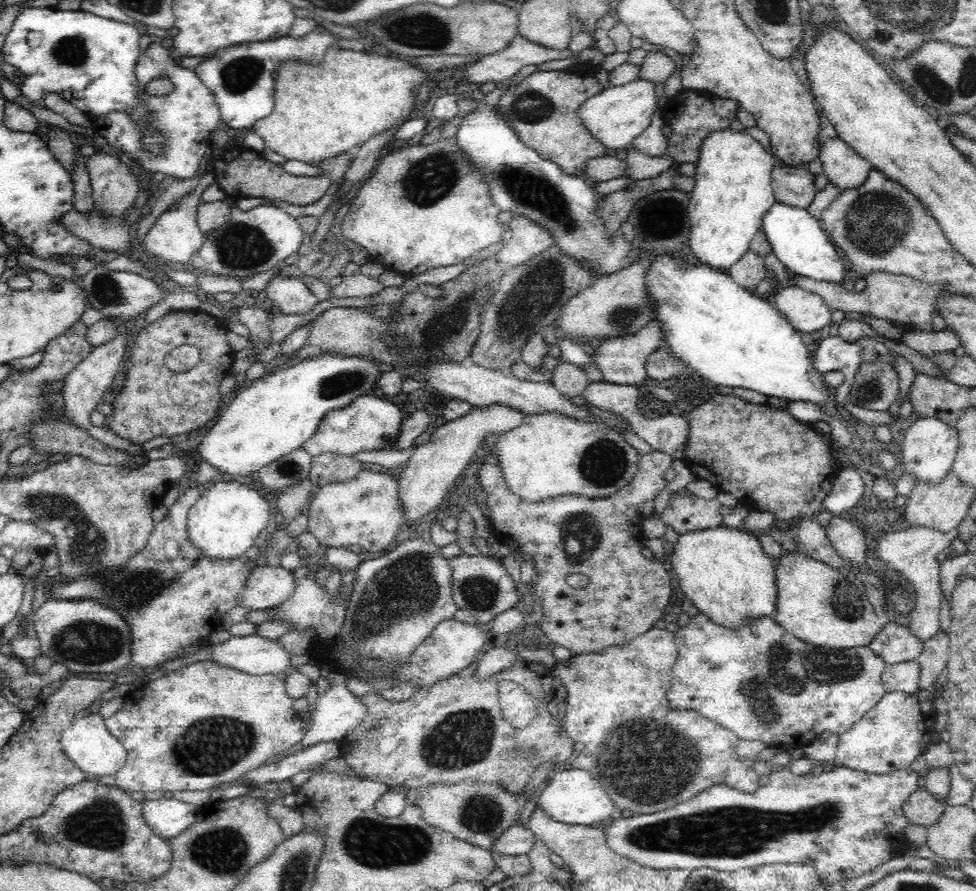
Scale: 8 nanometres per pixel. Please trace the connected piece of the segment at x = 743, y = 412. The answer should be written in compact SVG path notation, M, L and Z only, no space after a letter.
M716 393L707 401L704 400L702 405L697 406L693 411L685 415L689 424L689 433L687 434L686 446L683 450L683 460L688 468L695 474L695 478L708 481L712 486L722 493L730 493L737 502L745 506L750 511L772 512L775 516L775 522L796 522L797 519L815 519L822 511L825 510L824 500L829 496L833 488L833 478L838 472L831 460L831 456L825 444L820 437L816 436L816 429L811 423L796 419L787 409L774 408L769 403L765 405L755 405L734 395L722 395Z

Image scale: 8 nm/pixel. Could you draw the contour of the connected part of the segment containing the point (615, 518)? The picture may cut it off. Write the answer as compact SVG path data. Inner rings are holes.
M652 451L647 455L640 456L638 461L638 470L632 478L630 484L627 484L625 488L622 488L619 492L616 492L613 496L606 499L588 499L584 496L556 496L554 499L540 500L540 502L526 502L518 499L516 495L512 494L512 491L506 487L502 476L502 469L496 464L482 463L477 472L477 480L479 485L484 489L486 493L485 506L487 506L487 519L489 520L489 526L491 528L491 534L502 544L506 544L512 549L516 549L521 553L530 554L534 563L536 563L535 572L538 575L537 583L534 585L534 590L537 596L541 598L541 605L543 608L542 621L539 629L539 634L545 639L546 642L555 642L557 645L565 646L574 655L588 654L592 652L601 652L606 647L614 645L623 645L631 640L634 640L637 636L644 634L647 630L650 630L654 623L660 618L664 617L668 602L670 602L670 596L672 596L671 588L671 573L666 570L662 564L652 562L650 559L642 555L643 542L645 538L642 534L642 520L644 517L638 511L638 506L648 502L648 500L656 499L656 496L667 486L667 481L664 479L664 472L671 467L673 458L665 452ZM574 572L582 572L589 578L589 583L582 589L570 587L566 583L566 576L574 574Z

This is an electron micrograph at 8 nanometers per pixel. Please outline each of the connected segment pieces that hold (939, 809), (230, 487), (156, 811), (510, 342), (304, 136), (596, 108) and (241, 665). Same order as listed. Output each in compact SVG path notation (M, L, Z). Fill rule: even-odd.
M923 786L918 787L918 790L905 800L902 811L910 825L930 828L940 820L940 815L944 812L945 807L946 804L938 801Z
M224 481L206 489L187 514L186 534L192 546L210 560L244 558L245 552L256 544L271 517L268 501L258 491L258 486Z
M174 797L142 802L146 825L158 837L170 840L185 832L195 822L197 808Z
M555 245L517 266L502 276L497 292L482 310L478 340L470 352L468 363L508 371L514 363L521 361L523 347L532 334L540 334L553 324L561 315L561 308L576 294L591 288L595 281L590 266L583 266L562 254Z
M330 46L320 64L312 66L301 60L286 60L280 64L274 76L274 108L272 114L254 122L252 128L282 161L302 160L308 164L334 158L347 151L355 151L368 138L402 126L412 119L414 97L412 92L426 80L428 74L422 69L404 61L398 61L389 54L340 50Z
M640 78L620 86L610 86L588 98L580 106L578 115L590 135L594 135L594 139L598 139L606 148L626 149L636 136L640 136L650 126L652 115L658 110L654 86L655 83L650 80Z
M256 634L231 636L223 643L210 645L210 651L207 662L254 676L277 675L292 666L291 654L280 645L279 639L268 640Z

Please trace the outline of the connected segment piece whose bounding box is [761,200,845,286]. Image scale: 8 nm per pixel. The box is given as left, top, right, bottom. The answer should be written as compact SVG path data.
M774 201L772 208L762 218L762 231L768 239L771 252L790 274L812 278L820 282L843 284L845 279L844 264L836 246L832 246L818 219L814 219L807 209L791 207Z

